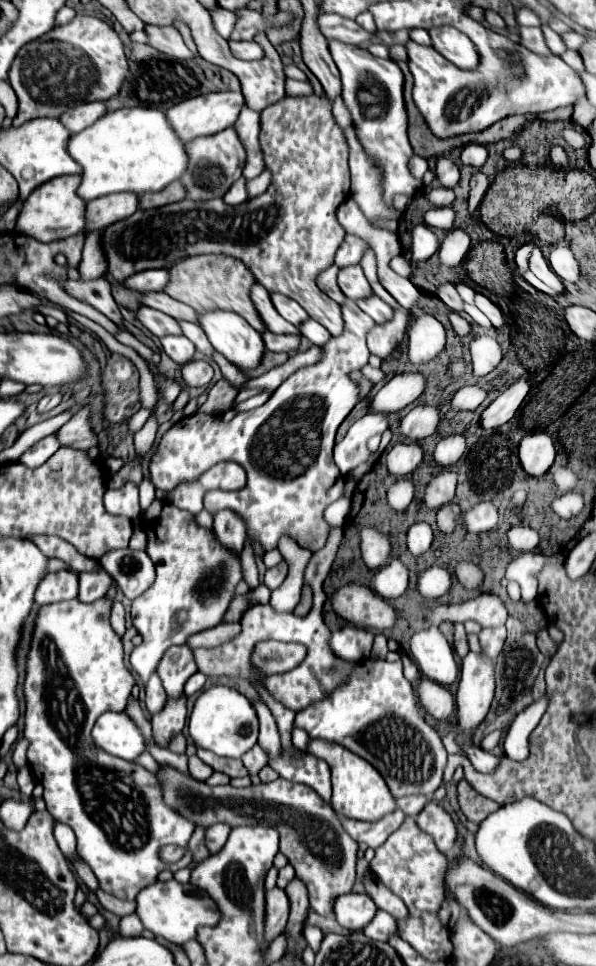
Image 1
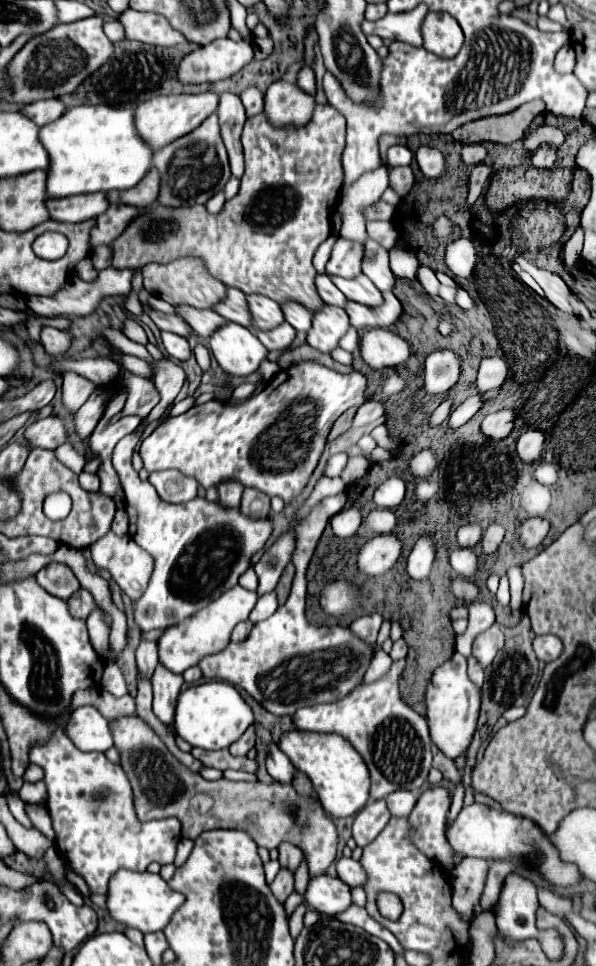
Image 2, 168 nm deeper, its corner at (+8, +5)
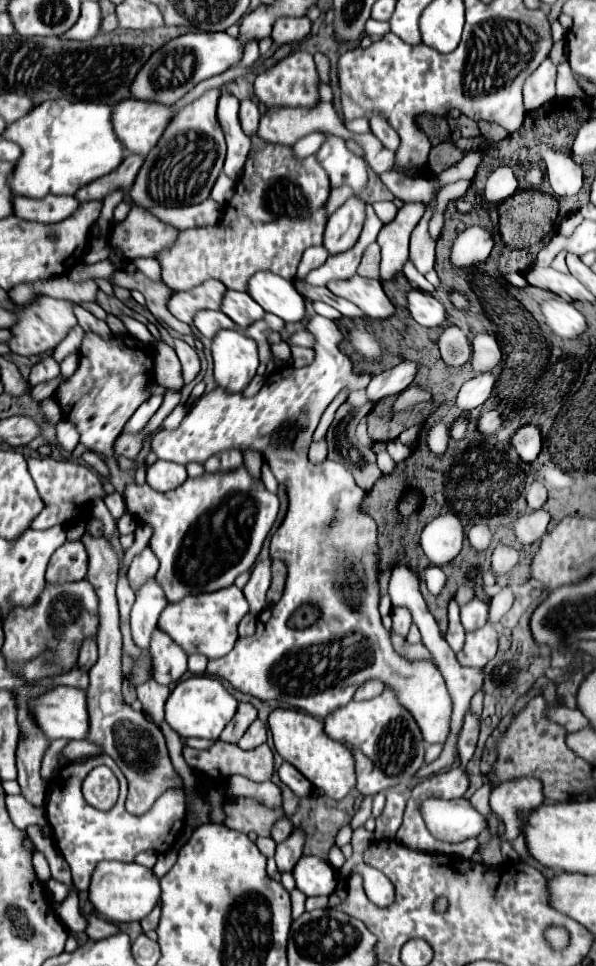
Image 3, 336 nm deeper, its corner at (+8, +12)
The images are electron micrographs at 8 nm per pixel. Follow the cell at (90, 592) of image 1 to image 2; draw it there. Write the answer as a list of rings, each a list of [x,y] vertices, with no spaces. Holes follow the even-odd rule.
[[[82,588],[78,590],[78,596],[70,596],[70,598],[66,600],[66,604],[68,604],[70,614],[74,614],[74,618],[82,618],[82,620],[86,620],[88,614],[90,614],[90,612],[94,610],[94,606],[96,606],[92,594],[90,594],[88,590],[82,590]]]

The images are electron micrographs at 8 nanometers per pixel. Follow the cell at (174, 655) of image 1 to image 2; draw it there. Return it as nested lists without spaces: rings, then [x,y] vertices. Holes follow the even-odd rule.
[[[234,586],[228,592],[224,592],[218,600],[210,602],[206,608],[202,608],[198,614],[186,618],[186,622],[180,622],[178,626],[166,628],[164,634],[158,638],[158,652],[160,662],[170,668],[172,672],[182,674],[186,668],[196,666],[200,658],[206,654],[218,654],[230,644],[230,634],[234,626],[242,620],[248,620],[248,614],[252,612],[258,596],[256,592],[250,592],[242,586]]]

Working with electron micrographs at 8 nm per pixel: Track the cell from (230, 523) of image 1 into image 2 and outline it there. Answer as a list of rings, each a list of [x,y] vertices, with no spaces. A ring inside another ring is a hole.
[[[220,482],[218,486],[210,486],[206,490],[206,498],[212,502],[220,502],[222,506],[240,506],[244,486],[238,486],[238,482]]]

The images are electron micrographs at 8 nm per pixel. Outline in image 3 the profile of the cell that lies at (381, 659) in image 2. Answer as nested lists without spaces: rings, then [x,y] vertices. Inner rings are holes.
[[[368,679],[366,683],[362,683],[360,687],[358,687],[358,691],[356,691],[356,699],[372,699],[372,697],[376,697],[376,695],[380,695],[382,693],[382,689],[384,689],[384,685],[382,685],[382,681],[380,679]]]

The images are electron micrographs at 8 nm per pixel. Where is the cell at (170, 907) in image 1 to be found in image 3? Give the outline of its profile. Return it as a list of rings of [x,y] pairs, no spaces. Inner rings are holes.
[[[102,863],[102,867],[94,871],[94,879],[90,883],[90,901],[104,917],[116,923],[142,921],[158,905],[160,895],[160,879],[154,875],[152,869],[142,867],[138,863]]]

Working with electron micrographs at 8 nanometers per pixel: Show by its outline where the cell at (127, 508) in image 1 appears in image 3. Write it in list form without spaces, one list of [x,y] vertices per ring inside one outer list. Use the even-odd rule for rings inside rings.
[[[86,335],[80,347],[80,367],[78,371],[58,387],[58,403],[62,407],[62,413],[68,421],[76,425],[80,431],[80,443],[102,457],[114,455],[114,441],[122,433],[126,421],[132,417],[132,413],[150,397],[146,391],[146,385],[154,377],[154,349],[152,345],[144,345],[134,337],[116,335],[112,341],[104,341],[96,335]]]

